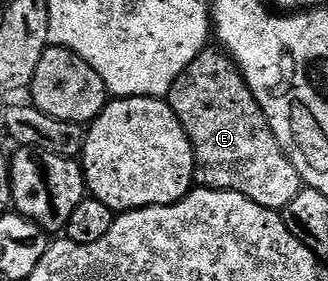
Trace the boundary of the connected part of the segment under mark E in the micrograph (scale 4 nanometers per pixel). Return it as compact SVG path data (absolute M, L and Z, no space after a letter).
M204 49L186 68L186 72L178 76L174 88L168 93L166 99L168 105L178 116L192 145L192 151L196 157L195 185L205 190L229 190L254 200L254 204L262 208L282 212L290 204L290 200L298 196L302 188L300 174L278 144L258 100L254 100L235 62L223 49L212 49Z

